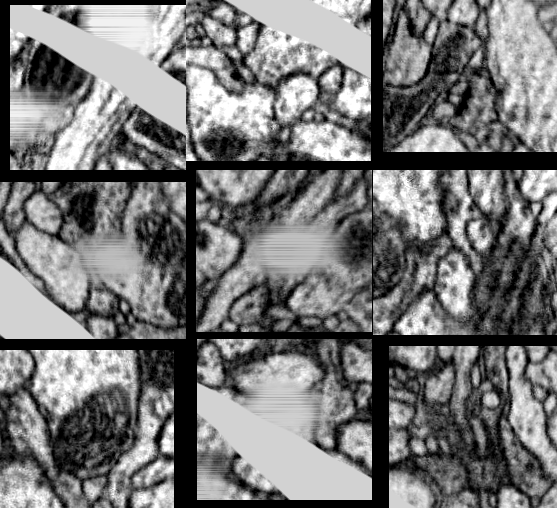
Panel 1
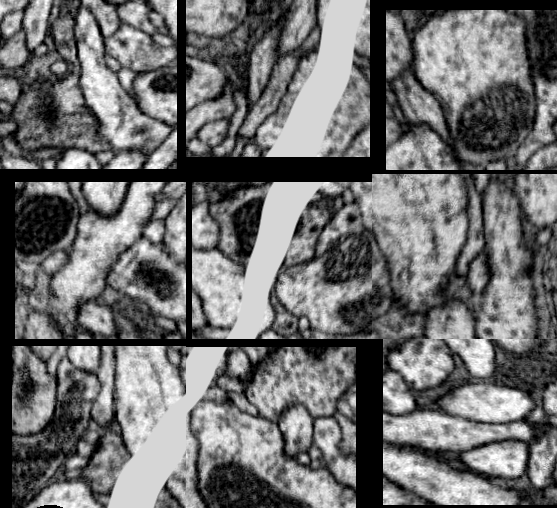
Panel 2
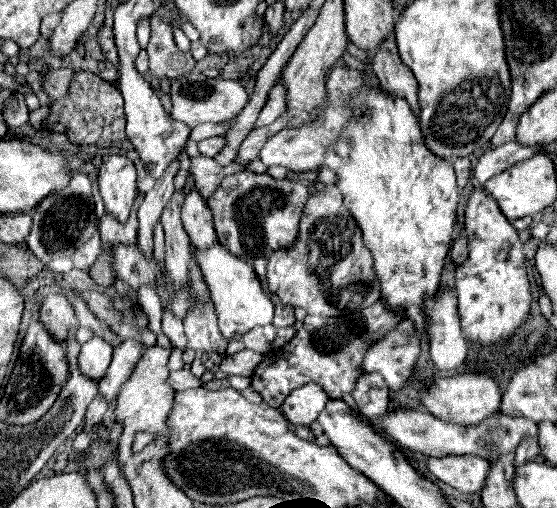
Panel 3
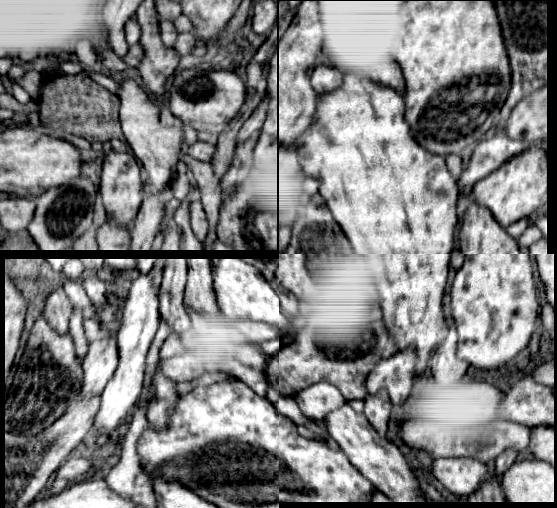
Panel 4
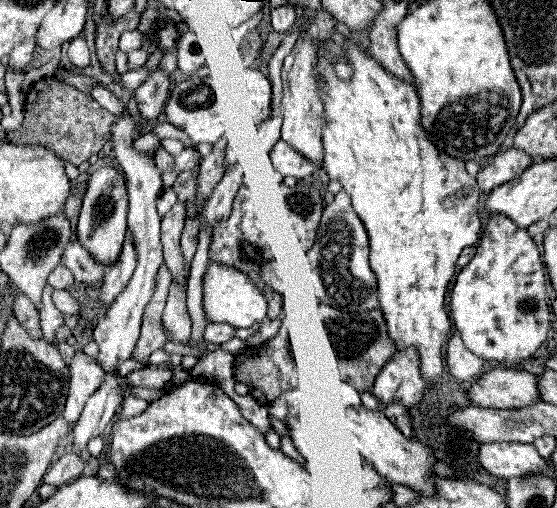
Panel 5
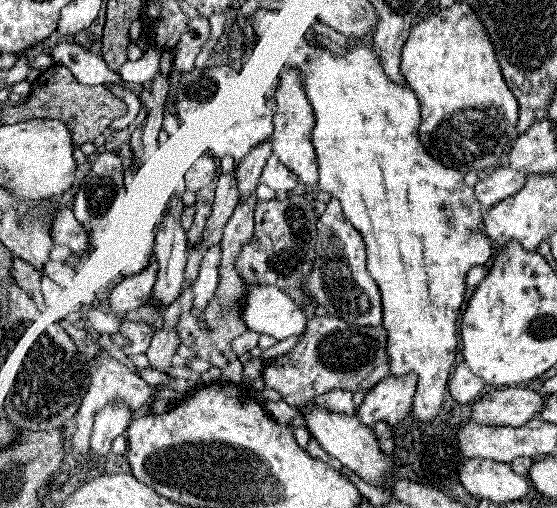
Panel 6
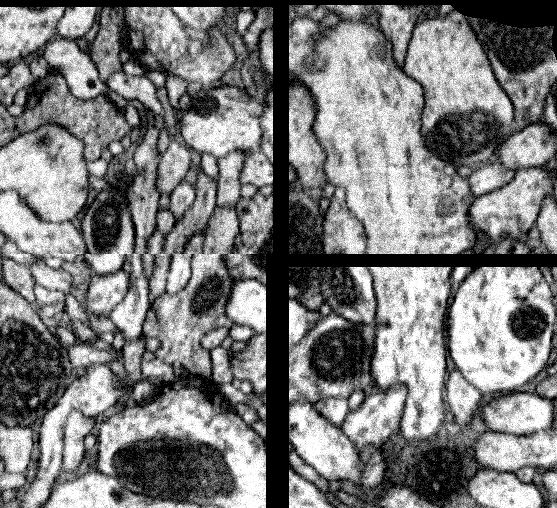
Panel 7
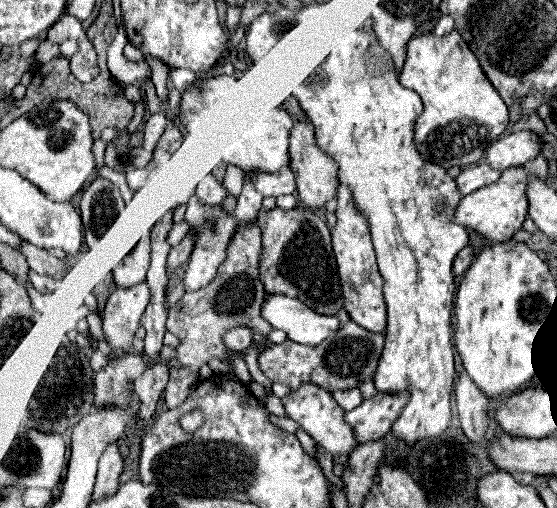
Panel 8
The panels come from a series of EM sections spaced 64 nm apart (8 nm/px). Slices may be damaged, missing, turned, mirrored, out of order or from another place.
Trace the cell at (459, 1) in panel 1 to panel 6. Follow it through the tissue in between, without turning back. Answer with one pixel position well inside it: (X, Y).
(108, 380)

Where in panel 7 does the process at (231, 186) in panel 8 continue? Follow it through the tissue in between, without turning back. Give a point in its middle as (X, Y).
(208, 164)

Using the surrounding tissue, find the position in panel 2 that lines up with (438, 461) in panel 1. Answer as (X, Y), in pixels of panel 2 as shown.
(0, 127)

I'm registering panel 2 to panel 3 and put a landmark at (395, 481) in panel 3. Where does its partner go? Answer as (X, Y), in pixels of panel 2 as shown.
(427, 482)

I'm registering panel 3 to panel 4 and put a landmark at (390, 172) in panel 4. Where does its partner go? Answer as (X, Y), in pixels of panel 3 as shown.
(404, 172)

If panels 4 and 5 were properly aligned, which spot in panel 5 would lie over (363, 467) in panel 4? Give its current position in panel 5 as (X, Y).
(390, 472)

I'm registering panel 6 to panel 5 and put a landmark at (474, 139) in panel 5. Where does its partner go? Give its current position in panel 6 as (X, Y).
(473, 149)

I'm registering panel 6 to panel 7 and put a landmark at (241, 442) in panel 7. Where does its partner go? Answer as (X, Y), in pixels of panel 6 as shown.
(278, 446)

